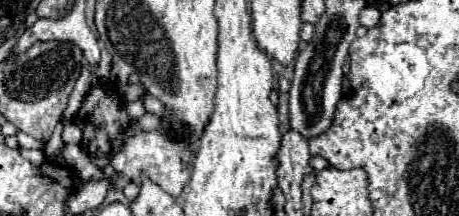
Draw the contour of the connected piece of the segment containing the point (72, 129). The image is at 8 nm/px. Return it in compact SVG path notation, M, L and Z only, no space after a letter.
M67 121L67 123L65 123L65 129L63 129L63 141L65 141L65 143L81 145L81 139L83 139L83 131L81 131L75 123Z

